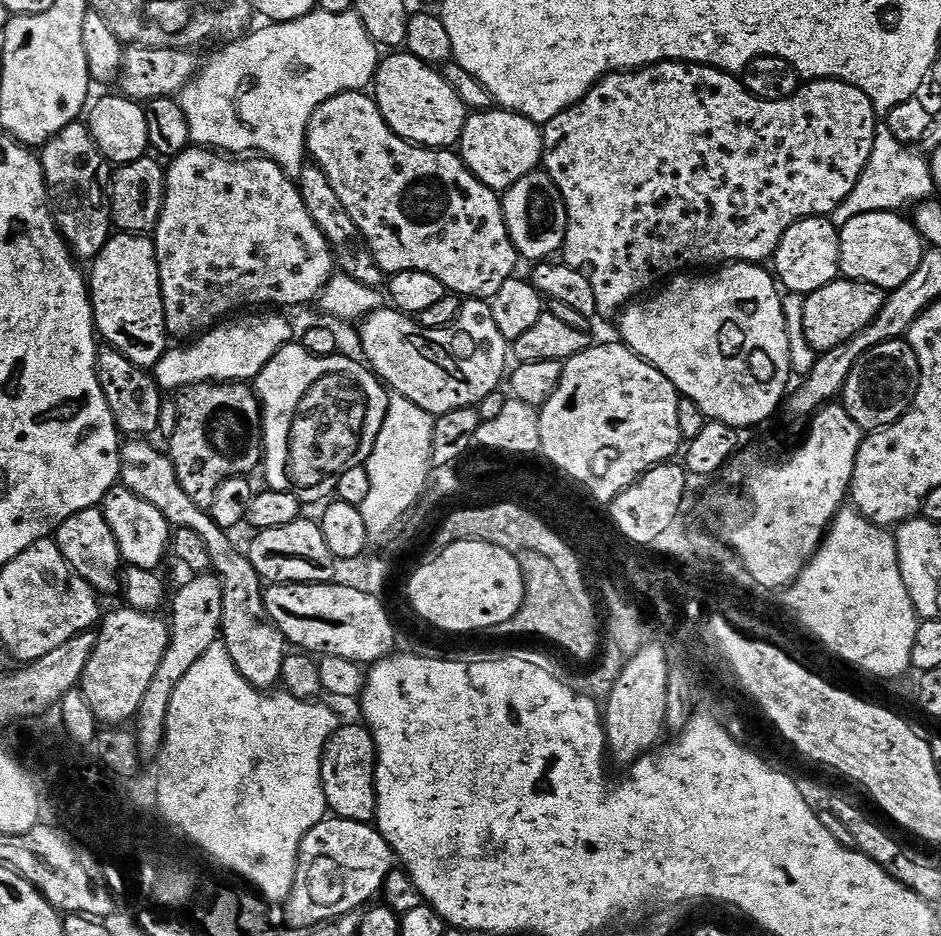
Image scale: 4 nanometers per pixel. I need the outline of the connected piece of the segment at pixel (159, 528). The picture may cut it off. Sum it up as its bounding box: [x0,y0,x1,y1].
[102,486,174,572]

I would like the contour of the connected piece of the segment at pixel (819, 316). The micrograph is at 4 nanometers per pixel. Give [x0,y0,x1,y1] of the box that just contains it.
[802,278,886,353]

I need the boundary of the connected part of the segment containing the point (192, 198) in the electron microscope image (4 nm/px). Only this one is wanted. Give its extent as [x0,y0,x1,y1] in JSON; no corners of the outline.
[154,146,334,338]

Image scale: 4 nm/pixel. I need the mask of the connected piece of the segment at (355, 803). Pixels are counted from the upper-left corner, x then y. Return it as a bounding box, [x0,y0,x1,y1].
[322,723,376,824]

